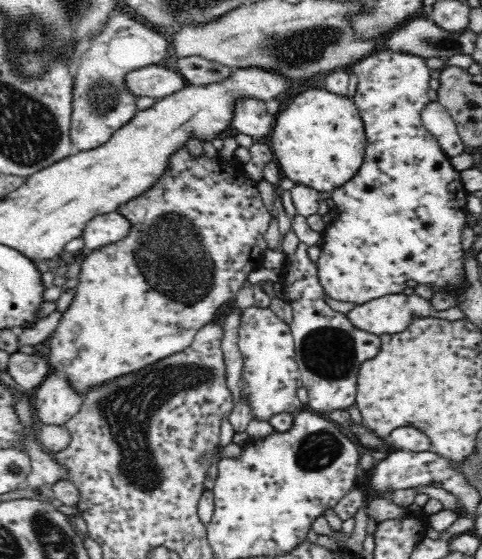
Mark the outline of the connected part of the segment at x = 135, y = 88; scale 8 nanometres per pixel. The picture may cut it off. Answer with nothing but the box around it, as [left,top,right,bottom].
[125,65,187,98]

